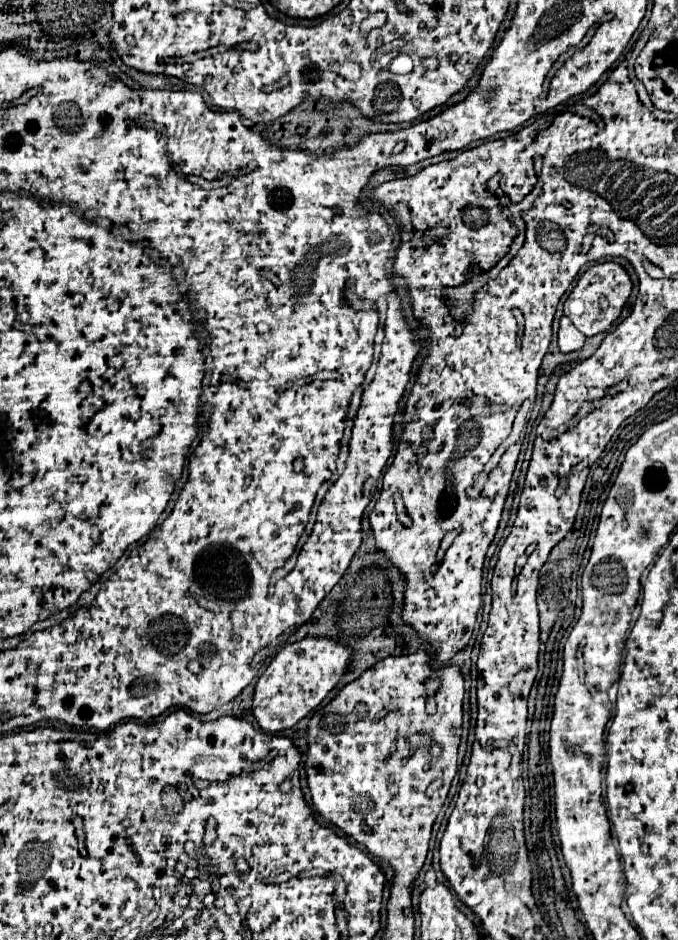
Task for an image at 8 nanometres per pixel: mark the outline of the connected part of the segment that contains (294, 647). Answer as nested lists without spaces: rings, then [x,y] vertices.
[[[304,638],[282,648],[282,652],[268,664],[266,672],[256,684],[252,712],[260,728],[266,732],[280,732],[296,726],[328,696],[328,692],[348,670],[350,662],[352,650],[328,638]]]

